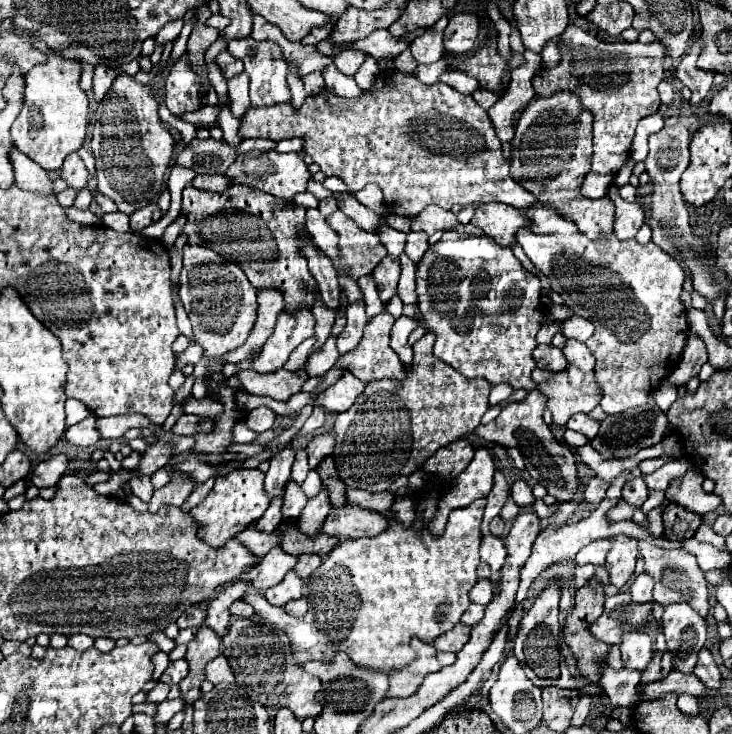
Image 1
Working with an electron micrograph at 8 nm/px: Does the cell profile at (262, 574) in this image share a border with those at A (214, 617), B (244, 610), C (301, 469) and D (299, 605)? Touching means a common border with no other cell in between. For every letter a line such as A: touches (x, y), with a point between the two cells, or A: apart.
A: touches (249, 583)
B: apart
C: apart
D: apart

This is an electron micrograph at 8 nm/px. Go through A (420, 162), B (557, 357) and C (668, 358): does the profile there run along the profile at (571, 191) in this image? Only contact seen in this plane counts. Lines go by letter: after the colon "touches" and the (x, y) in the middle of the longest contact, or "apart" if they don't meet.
A: touches (520, 184)
B: apart
C: touches (573, 223)

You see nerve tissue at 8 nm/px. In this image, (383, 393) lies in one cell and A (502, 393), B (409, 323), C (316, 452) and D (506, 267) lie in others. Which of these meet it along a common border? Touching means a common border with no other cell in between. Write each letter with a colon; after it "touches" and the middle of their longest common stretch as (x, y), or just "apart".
A: touches (489, 393)
B: touches (412, 357)
C: touches (334, 442)
D: touches (466, 376)

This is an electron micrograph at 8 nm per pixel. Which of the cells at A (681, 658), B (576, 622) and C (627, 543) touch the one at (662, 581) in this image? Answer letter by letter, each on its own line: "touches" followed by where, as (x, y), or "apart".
A: touches (690, 605)
B: apart
C: touches (638, 549)

